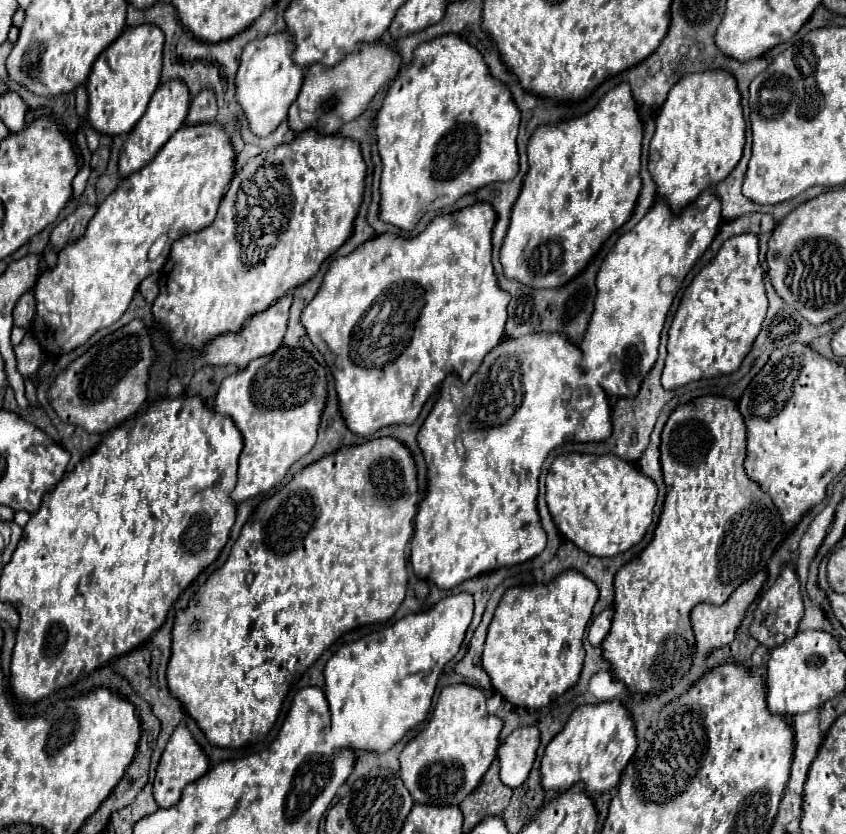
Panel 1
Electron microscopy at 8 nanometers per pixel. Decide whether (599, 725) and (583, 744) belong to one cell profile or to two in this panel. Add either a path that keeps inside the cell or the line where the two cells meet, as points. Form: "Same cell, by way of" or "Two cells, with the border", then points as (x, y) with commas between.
Same cell, by way of (594, 736)

